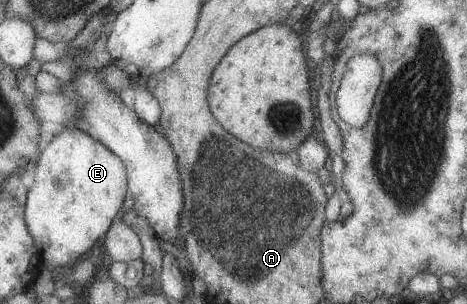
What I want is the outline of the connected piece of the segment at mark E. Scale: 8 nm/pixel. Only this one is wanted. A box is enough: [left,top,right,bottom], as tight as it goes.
[24,126,126,269]

